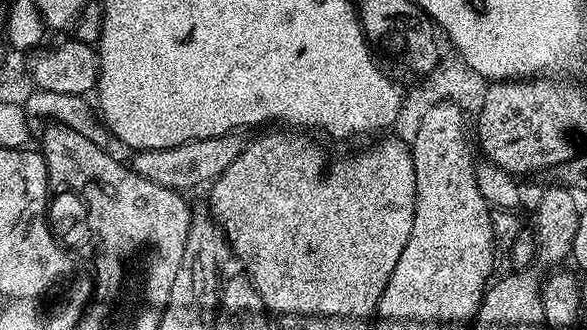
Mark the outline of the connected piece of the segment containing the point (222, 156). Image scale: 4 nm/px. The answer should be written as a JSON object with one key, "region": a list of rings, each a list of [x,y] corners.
{"region":[[[241,132],[225,133],[219,137],[208,139],[196,139],[176,147],[167,149],[143,149],[133,154],[132,167],[144,179],[152,179],[152,183],[160,183],[160,187],[187,191],[194,189],[197,185],[209,186],[220,174],[244,151],[248,144],[247,138],[242,138]]]}

